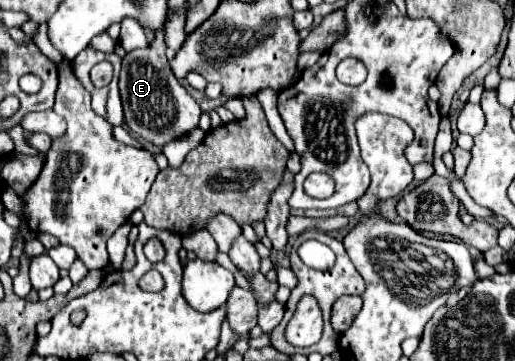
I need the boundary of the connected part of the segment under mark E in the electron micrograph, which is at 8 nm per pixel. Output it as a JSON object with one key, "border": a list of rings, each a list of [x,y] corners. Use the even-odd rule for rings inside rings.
{"border":[[[163,25],[159,31],[155,31],[155,37],[153,41],[149,41],[149,47],[131,51],[123,57],[123,67],[119,77],[125,123],[137,137],[157,147],[161,147],[163,143],[175,137],[181,137],[189,129],[195,129],[201,117],[201,107],[171,73],[165,49],[167,43],[165,43],[165,25]]]}

